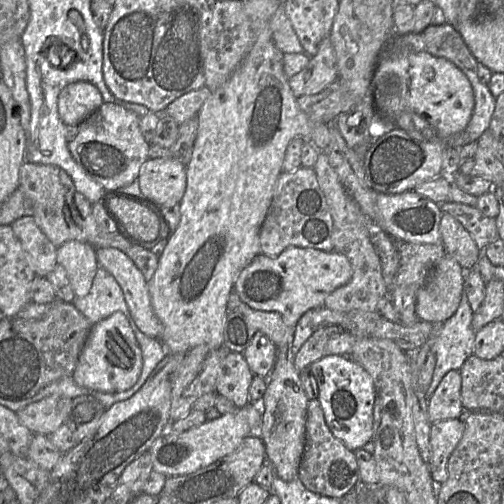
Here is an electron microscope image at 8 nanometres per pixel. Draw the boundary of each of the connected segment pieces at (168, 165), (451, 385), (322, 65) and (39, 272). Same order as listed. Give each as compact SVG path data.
M175 157L148 158L140 167L138 183L142 196L153 200L157 207L180 204L186 190L186 165Z
M449 371L427 401L428 418L434 424L464 418L459 371Z
M328 36L321 41L307 66L288 79L288 84L294 96L299 98L321 92L337 78L336 56Z
M23 216L10 225L22 245L31 269L36 276L46 277L58 264L57 247L47 238L32 216Z

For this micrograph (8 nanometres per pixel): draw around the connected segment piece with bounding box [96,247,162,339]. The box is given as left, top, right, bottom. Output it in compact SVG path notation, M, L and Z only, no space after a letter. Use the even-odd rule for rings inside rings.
M114 247L96 248L99 266L110 272L120 285L137 327L147 336L160 339L162 325L154 313L148 282L124 252Z

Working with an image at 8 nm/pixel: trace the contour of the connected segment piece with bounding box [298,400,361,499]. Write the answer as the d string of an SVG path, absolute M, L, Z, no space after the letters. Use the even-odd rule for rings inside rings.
M309 400L305 424L305 446L298 469L298 477L310 491L320 495L341 499L354 489L360 489L359 467L356 457L338 440L324 419L318 400Z

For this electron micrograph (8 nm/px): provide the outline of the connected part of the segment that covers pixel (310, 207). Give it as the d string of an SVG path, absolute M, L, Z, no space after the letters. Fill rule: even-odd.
M300 166L292 172L282 171L260 229L260 252L271 258L279 256L288 246L331 252L333 251L332 233L332 215L314 167Z

